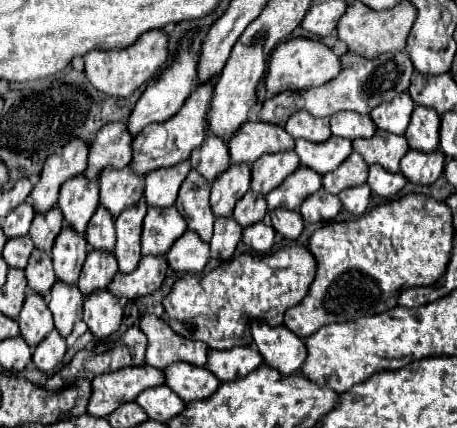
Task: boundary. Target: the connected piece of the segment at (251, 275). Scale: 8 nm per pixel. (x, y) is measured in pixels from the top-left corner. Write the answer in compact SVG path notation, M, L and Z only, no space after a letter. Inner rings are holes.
M287 246L267 256L243 252L209 274L179 274L171 292L163 298L167 324L179 336L201 340L215 350L245 346L243 334L249 322L267 314L269 308L277 308L283 324L283 314L307 296L315 278L315 268L315 258L307 248Z

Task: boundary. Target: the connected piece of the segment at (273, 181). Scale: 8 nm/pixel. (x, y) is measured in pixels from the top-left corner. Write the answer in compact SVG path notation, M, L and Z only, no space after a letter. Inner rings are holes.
M295 150L261 156L259 160L255 160L255 164L251 164L251 172L253 172L251 190L259 194L267 194L297 168L299 168L299 156L295 156Z

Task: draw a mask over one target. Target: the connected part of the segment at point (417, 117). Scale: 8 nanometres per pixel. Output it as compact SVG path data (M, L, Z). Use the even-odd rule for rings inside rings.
M415 108L411 122L405 130L409 148L419 152L431 152L439 146L439 114L433 108Z

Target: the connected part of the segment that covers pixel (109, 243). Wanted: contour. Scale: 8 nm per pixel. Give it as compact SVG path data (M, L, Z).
M103 204L97 206L93 218L87 224L85 238L91 248L103 248L103 250L113 250L115 248L115 224L111 212L103 208Z

